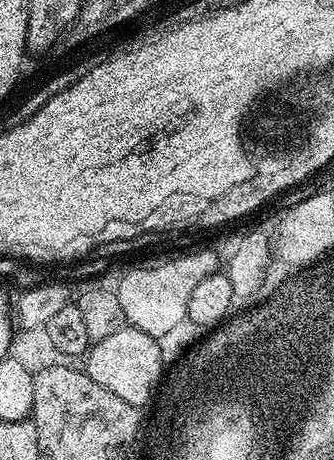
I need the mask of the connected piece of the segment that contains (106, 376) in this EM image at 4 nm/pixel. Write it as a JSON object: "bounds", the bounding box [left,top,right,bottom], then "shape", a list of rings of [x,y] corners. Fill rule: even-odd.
{"bounds":[84,324,164,405],"shape":[[[127,324],[120,332],[112,332],[112,336],[91,345],[84,358],[86,375],[96,384],[108,388],[108,392],[120,396],[120,400],[129,399],[147,405],[159,389],[160,379],[164,374],[162,350],[158,346],[161,346],[159,339]]]}

